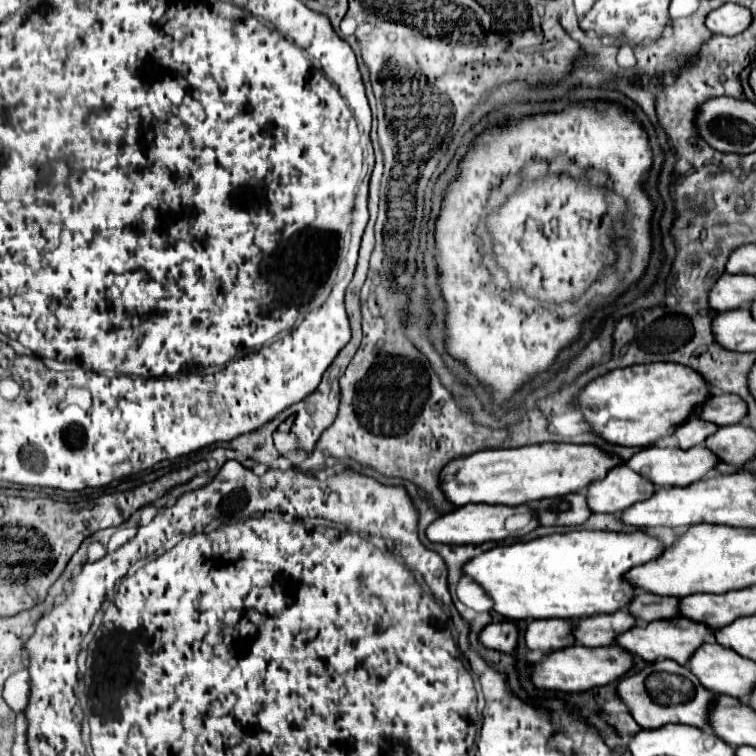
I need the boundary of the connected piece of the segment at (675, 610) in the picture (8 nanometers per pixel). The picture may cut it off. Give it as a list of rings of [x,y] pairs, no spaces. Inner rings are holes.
[[[638,590],[636,598],[628,606],[628,612],[634,614],[640,622],[676,618],[680,614],[680,598],[656,596],[656,594]]]

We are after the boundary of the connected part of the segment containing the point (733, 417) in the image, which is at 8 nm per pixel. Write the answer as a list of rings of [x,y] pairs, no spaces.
[[[718,394],[704,404],[700,418],[708,422],[718,422],[718,426],[728,426],[728,424],[742,422],[746,414],[748,414],[748,406],[740,396]]]

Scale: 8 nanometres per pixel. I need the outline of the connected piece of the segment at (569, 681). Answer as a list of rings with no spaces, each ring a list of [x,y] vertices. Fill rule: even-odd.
[[[610,644],[610,646],[598,646],[598,648],[586,648],[586,646],[568,646],[564,650],[548,654],[542,662],[534,666],[532,682],[536,688],[550,688],[550,690],[564,690],[564,692],[580,692],[594,686],[604,686],[610,682],[616,682],[622,678],[636,662],[636,656],[632,652],[624,650],[622,646]]]

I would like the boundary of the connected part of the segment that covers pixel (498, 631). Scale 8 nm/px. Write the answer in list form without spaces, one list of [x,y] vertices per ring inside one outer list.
[[[508,620],[498,622],[498,624],[488,624],[480,632],[480,642],[492,650],[514,652],[518,646],[518,626]]]

